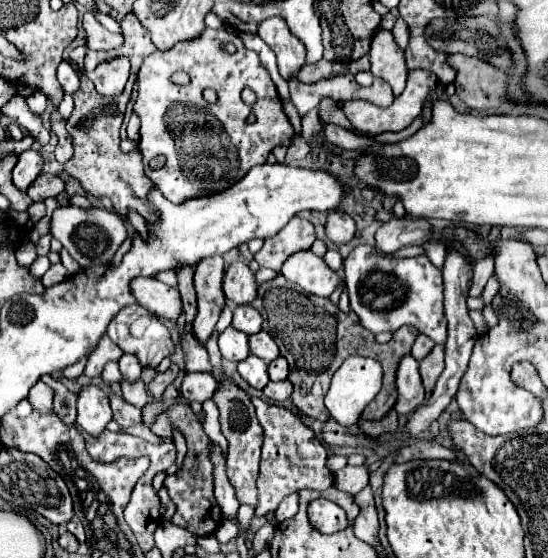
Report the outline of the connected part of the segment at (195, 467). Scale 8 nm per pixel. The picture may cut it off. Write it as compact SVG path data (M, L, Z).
M183 403L173 405L171 411L161 413L149 425L149 429L157 437L169 437L171 431L173 431L173 427L181 429L181 433L187 439L189 451L187 451L187 457L183 461L183 469L165 479L165 487L169 491L169 497L171 497L171 501L177 507L175 515L171 517L171 523L173 525L181 525L185 529L191 529L191 531L195 531L195 533L199 533L203 537L203 535L213 533L221 525L221 521L223 521L221 519L221 509L219 509L219 505L215 501L215 495L213 495L213 465L209 461L209 437L201 429L203 425L197 421L197 417L191 411L191 407L189 405L183 405Z

